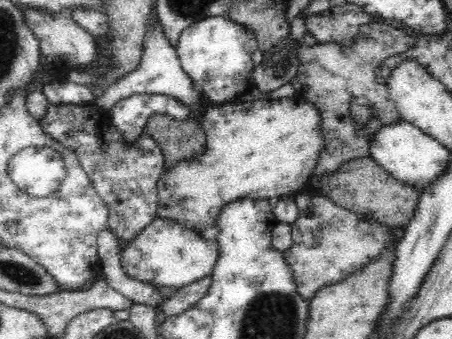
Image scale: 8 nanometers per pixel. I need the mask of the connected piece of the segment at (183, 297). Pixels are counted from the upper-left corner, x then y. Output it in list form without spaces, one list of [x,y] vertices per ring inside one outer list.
[[[204,276],[202,280],[197,280],[184,288],[177,289],[174,296],[167,299],[165,303],[156,306],[161,308],[166,316],[173,316],[185,312],[188,308],[195,306],[199,300],[202,300],[210,288],[210,276]]]

